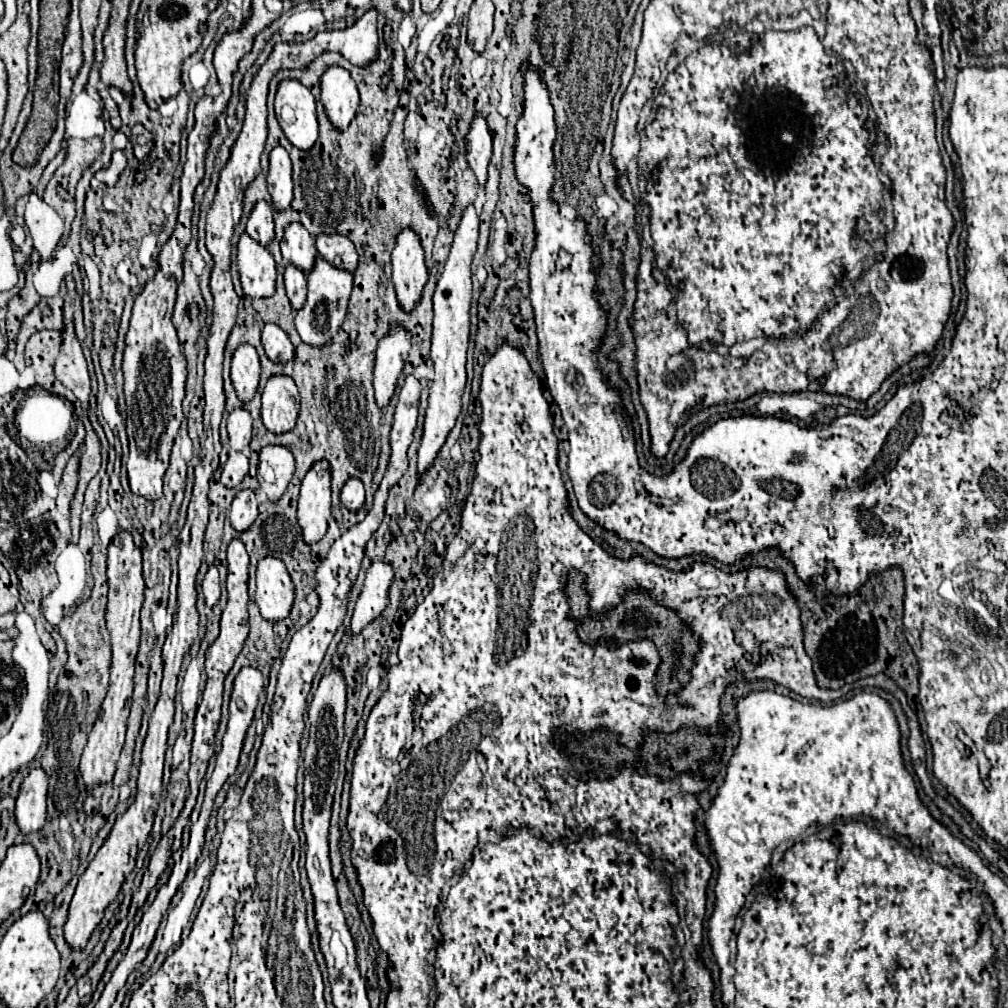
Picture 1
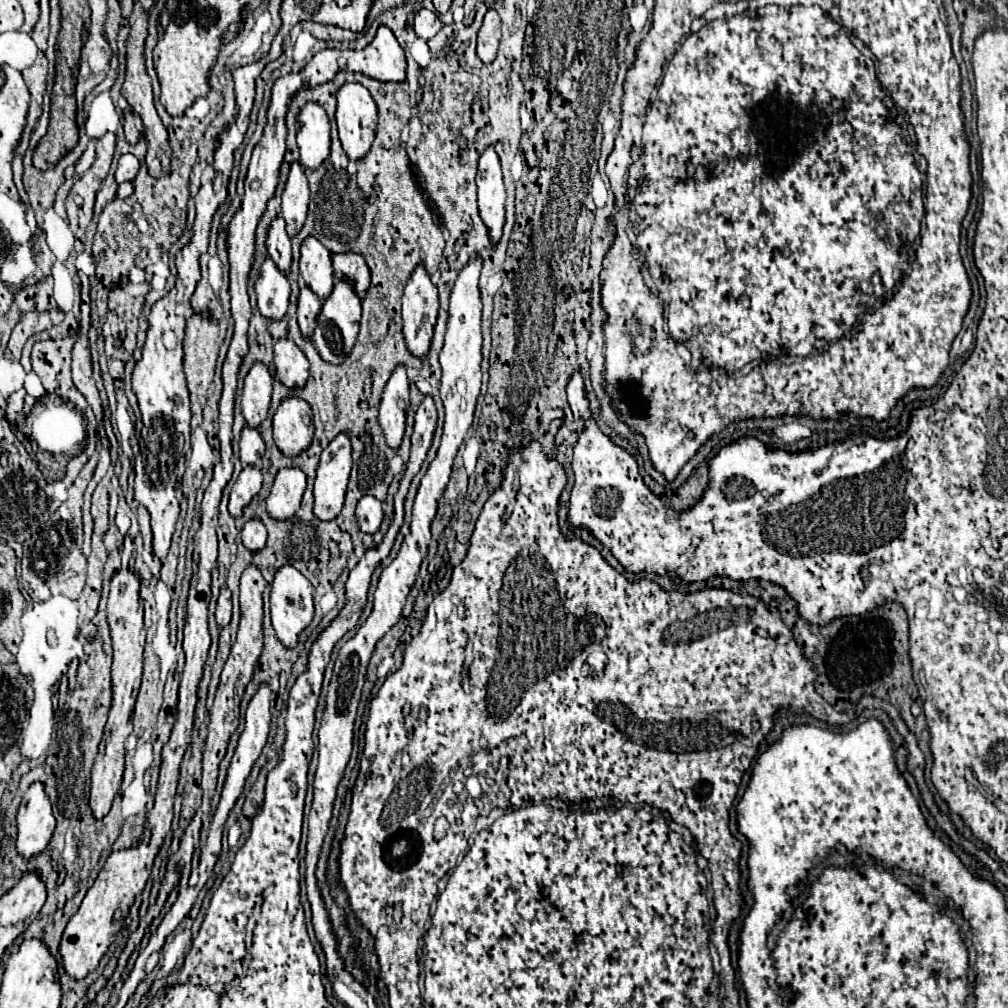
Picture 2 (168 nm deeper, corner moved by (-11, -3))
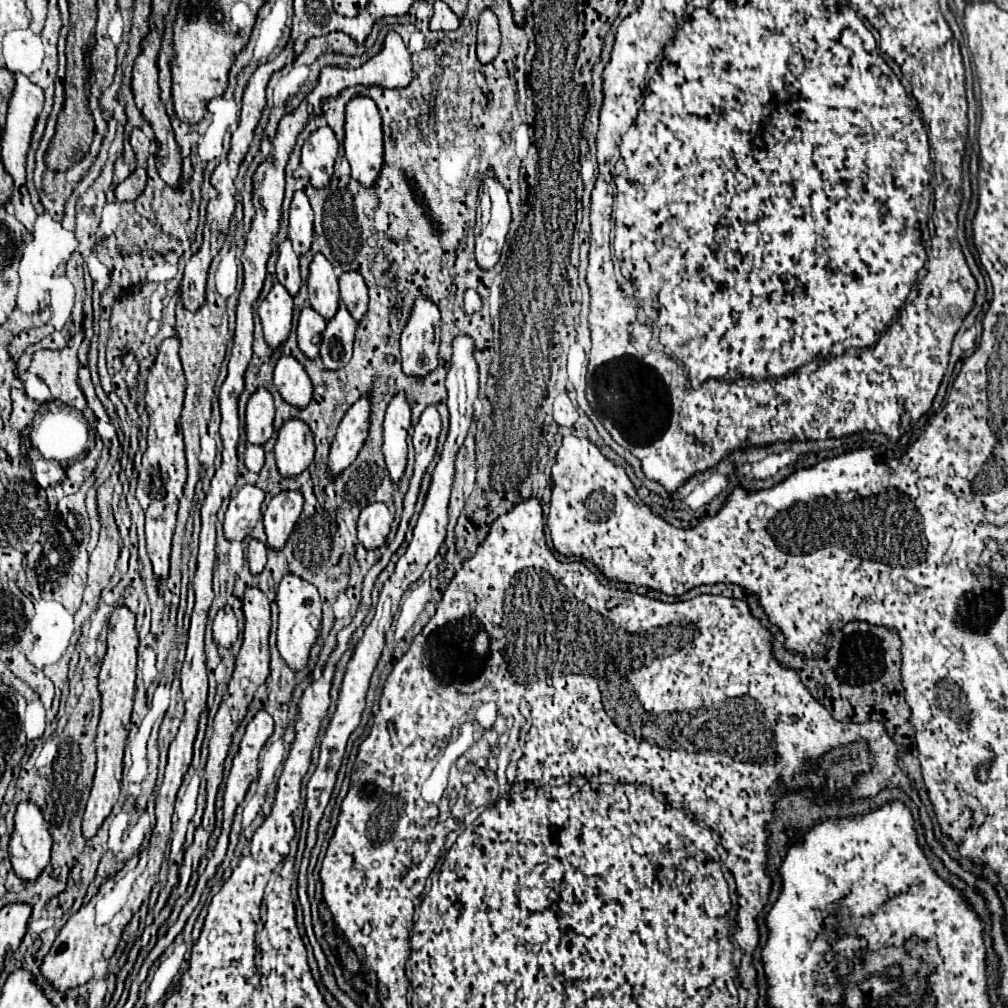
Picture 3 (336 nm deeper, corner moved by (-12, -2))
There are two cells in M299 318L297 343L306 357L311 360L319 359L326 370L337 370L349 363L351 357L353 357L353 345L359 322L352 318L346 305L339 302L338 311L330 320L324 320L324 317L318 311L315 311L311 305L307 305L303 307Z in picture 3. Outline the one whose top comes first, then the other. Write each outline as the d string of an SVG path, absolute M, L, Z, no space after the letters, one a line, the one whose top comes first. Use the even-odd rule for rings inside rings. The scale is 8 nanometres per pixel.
M339 302L338 311L327 320L319 350L319 360L326 370L337 370L346 366L353 357L353 345L358 324L350 315L346 305Z
M311 305L304 306L298 319L298 347L311 360L319 358L322 335L326 329L327 320L315 311Z

